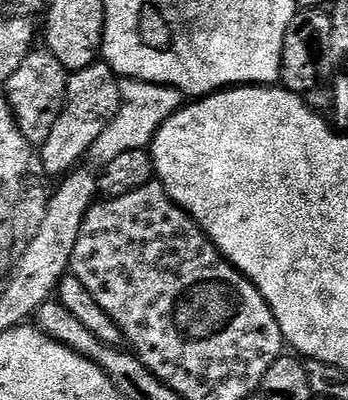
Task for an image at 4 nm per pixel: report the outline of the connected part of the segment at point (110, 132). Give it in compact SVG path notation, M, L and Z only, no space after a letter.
M128 78L119 81L118 87L120 88L120 108L112 124L108 124L108 128L104 128L100 136L96 136L88 155L89 161L98 162L97 164L116 160L116 156L120 156L123 152L147 149L154 141L158 129L164 124L164 120L171 118L184 105L184 95L171 86Z

